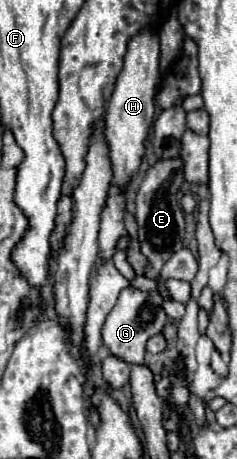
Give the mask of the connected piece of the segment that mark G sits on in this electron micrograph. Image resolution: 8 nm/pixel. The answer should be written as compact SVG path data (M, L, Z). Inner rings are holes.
M126 287L120 297L116 307L112 309L112 313L106 317L104 329L102 329L102 339L104 345L110 349L112 355L124 359L126 363L144 363L144 353L146 353L146 341L152 335L158 335L166 321L168 315L162 309L162 295L160 291L140 291L136 287Z

